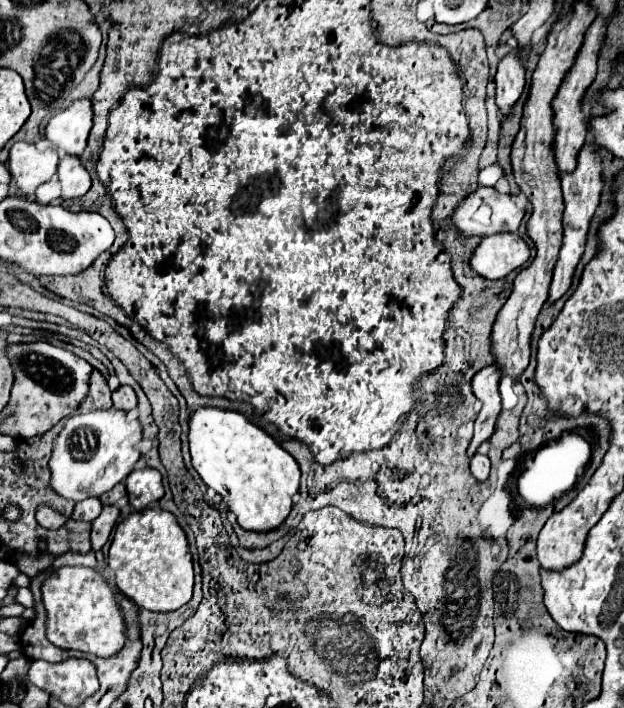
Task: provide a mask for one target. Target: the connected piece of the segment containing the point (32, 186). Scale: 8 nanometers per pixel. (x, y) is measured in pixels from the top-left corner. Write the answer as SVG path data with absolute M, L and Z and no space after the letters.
M14 143L8 159L12 181L22 197L30 197L38 185L50 181L58 167L58 153L54 149L38 151L32 143Z

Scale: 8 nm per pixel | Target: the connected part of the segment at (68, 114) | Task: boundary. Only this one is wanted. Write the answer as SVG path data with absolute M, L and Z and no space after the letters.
M90 99L76 101L66 111L54 115L46 125L46 139L56 147L60 157L76 155L80 157L92 127Z

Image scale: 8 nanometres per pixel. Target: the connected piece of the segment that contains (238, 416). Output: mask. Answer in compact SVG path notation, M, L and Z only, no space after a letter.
M200 407L190 415L190 455L192 465L202 481L222 495L228 509L238 517L238 525L246 531L266 533L280 527L292 511L294 495L300 493L300 467L296 459L284 451L266 431L252 425L242 413L222 411L214 407Z

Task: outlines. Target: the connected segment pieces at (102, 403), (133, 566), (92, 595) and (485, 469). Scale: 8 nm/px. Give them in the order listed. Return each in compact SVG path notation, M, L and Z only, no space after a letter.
M92 369L88 393L92 393L92 399L96 399L96 407L100 407L100 409L112 407L110 387L108 387L108 383L106 383L106 377L104 377L98 369Z
M148 507L130 513L118 523L110 545L108 567L116 577L118 589L148 611L176 611L192 599L194 569L186 535L170 511Z
M62 567L54 571L42 587L42 601L48 611L46 635L50 643L62 649L80 649L98 657L110 657L124 645L124 617L116 607L116 595L88 567Z
M474 455L470 459L470 471L478 481L486 481L488 473L490 473L490 459L486 455Z

